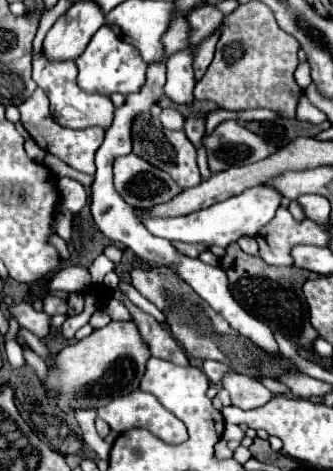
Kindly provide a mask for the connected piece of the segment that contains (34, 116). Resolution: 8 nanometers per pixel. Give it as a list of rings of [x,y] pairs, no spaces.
[[[36,88],[36,92],[24,102],[24,104],[20,104],[18,106],[20,108],[20,122],[22,122],[22,126],[26,128],[26,132],[34,138],[34,142],[42,148],[42,150],[46,150],[46,152],[50,152],[50,154],[54,154],[54,156],[58,156],[60,160],[64,160],[68,166],[72,166],[72,168],[76,168],[76,170],[80,170],[80,172],[86,172],[86,174],[94,174],[94,152],[100,148],[100,144],[102,144],[102,136],[104,136],[104,130],[102,128],[86,128],[86,130],[70,130],[70,128],[64,128],[64,126],[60,126],[60,124],[56,124],[54,122],[54,118],[52,118],[52,114],[50,114],[50,110],[48,110],[48,98],[46,98],[46,94],[40,90],[40,88]]]

